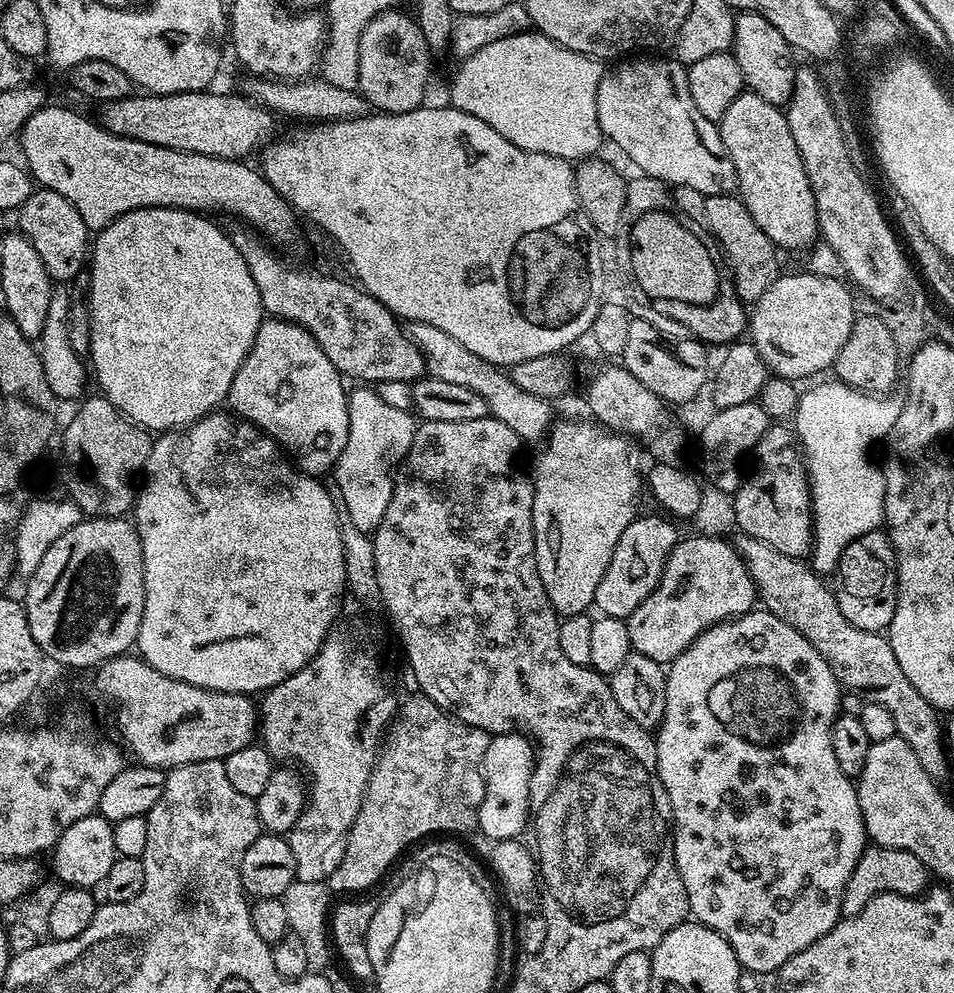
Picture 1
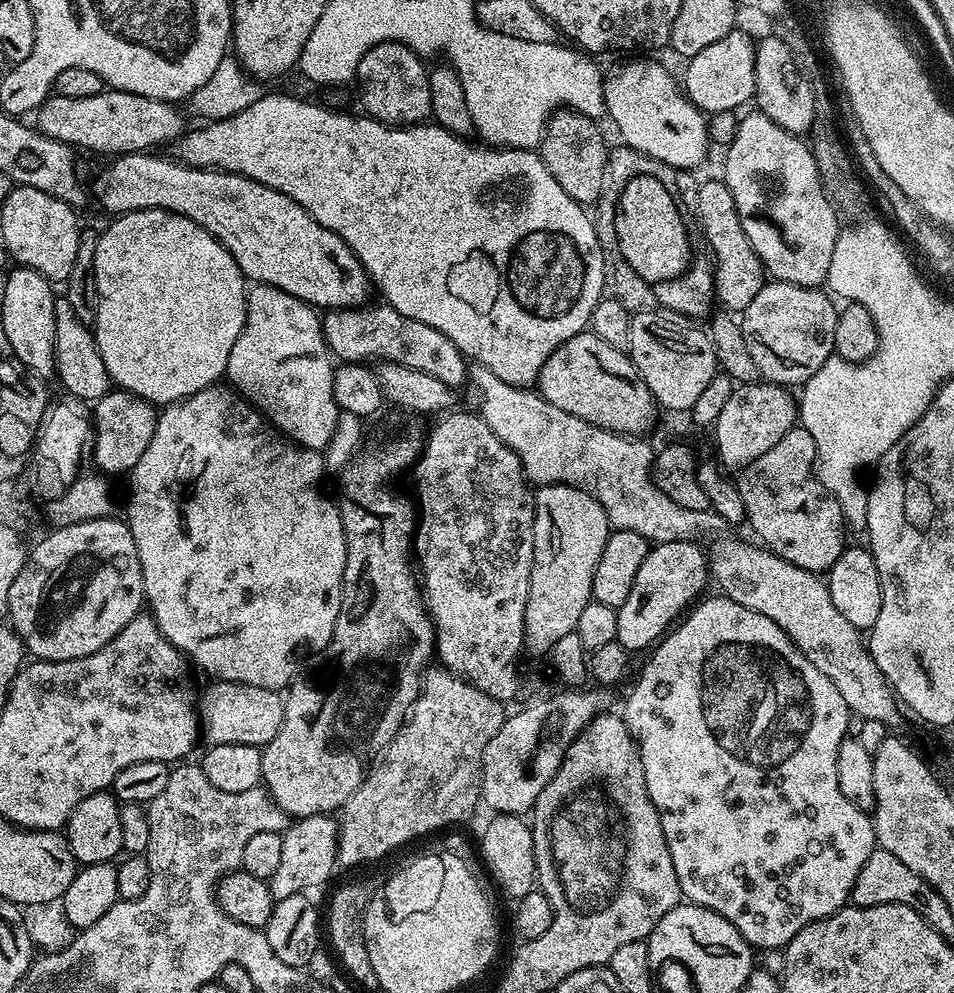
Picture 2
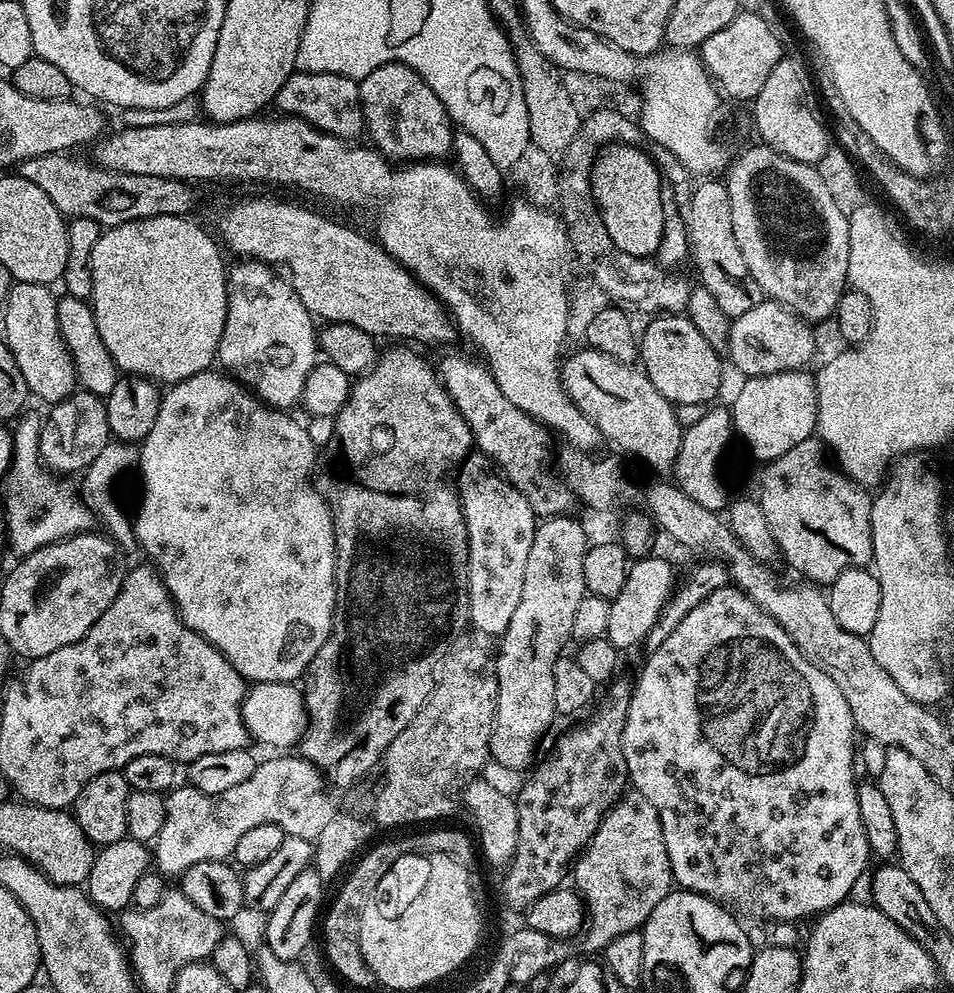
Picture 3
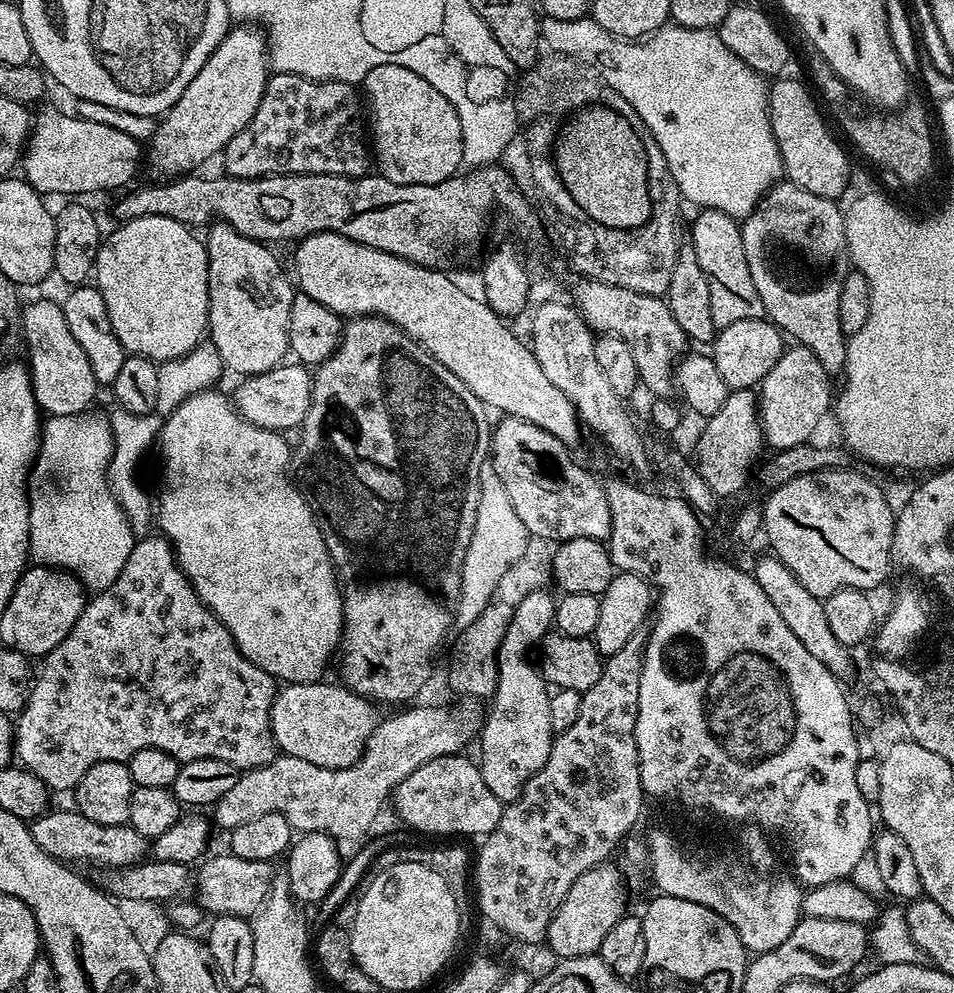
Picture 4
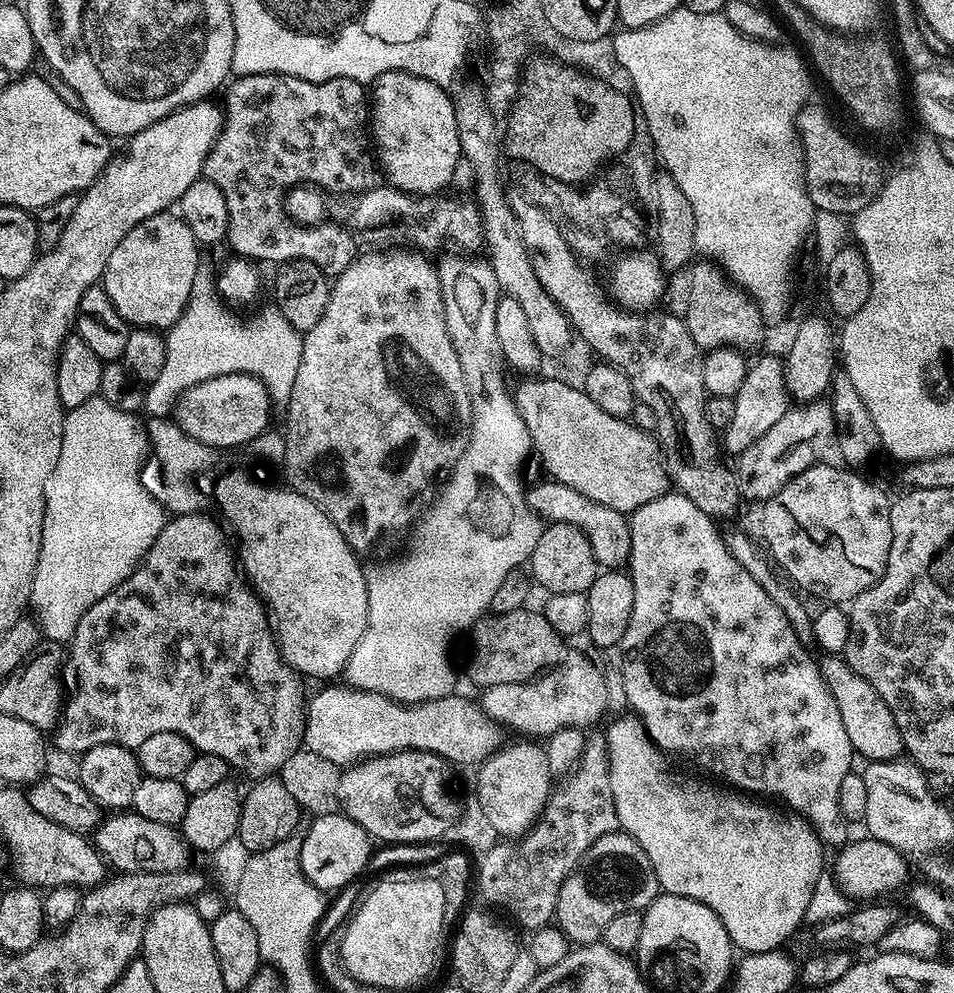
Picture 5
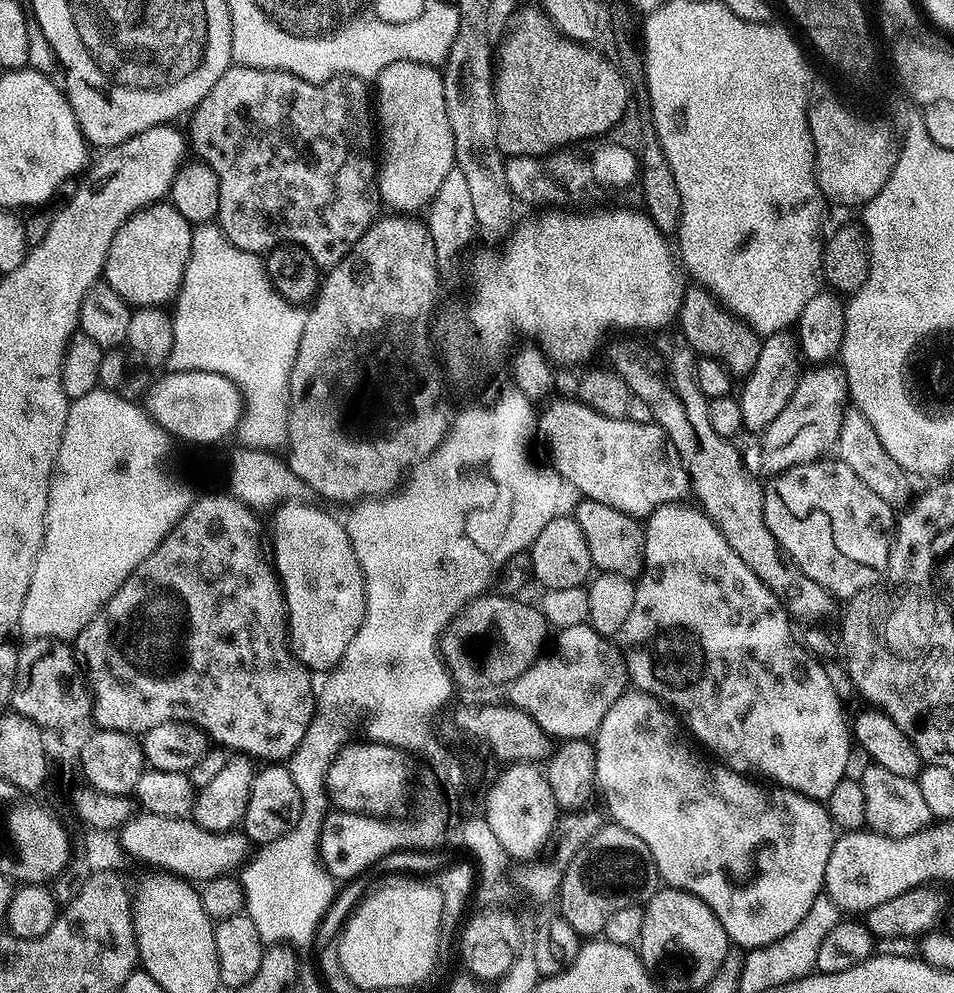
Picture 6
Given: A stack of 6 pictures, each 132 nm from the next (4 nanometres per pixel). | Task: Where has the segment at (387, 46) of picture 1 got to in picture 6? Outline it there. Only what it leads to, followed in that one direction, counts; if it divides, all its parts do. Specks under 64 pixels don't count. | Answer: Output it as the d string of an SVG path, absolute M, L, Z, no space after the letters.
M399 60L374 77L374 116L378 121L378 179L380 199L393 213L416 214L427 209L434 194L445 187L448 175L453 175L454 130L450 130L450 118L446 118L446 94L444 78L439 67L422 62Z

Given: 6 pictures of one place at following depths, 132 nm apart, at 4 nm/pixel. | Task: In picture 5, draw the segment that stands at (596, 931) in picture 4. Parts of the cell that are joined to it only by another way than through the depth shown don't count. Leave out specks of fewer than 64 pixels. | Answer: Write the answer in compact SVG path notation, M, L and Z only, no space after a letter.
M617 830L598 838L598 842L586 850L580 864L562 882L554 924L562 929L565 938L573 945L595 944L616 915L643 912L661 892L654 866L650 866L650 858L646 858L646 850L638 846L633 836Z

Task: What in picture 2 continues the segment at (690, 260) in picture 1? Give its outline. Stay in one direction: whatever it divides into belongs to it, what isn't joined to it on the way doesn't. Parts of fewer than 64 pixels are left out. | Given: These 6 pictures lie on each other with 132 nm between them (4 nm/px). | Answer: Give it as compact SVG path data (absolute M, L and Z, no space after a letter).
M632 177L620 192L615 219L614 240L620 247L619 258L632 268L637 281L645 280L649 286L673 280L689 271L688 228L680 217L677 197L656 177Z

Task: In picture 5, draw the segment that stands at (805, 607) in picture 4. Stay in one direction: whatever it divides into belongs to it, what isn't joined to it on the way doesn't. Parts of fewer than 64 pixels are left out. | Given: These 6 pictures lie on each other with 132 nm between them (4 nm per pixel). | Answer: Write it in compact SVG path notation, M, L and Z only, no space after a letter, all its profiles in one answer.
M825 655L818 660L820 673L834 702L838 702L838 714L842 714L842 726L846 729L846 738L850 738L853 753L865 755L870 762L897 759L904 752L902 734L898 722L894 722L894 714L890 714L890 706L882 702L882 694L878 694L862 674L852 669L843 655Z

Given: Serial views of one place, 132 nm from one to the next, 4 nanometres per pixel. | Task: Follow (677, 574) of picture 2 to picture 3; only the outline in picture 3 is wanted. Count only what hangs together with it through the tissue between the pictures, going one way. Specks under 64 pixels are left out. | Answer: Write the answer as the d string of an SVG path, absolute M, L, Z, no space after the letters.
M649 554L643 558L633 559L628 566L626 582L622 582L622 590L618 590L618 594L610 601L610 623L606 625L606 638L617 650L624 650L624 648L634 647L635 644L640 646L645 643L651 627L658 622L660 611L673 593L672 564L656 555Z

